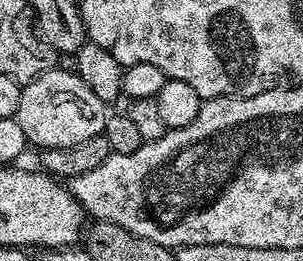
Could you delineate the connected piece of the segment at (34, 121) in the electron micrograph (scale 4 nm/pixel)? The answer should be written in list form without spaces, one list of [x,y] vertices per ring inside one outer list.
[[[47,68],[36,80],[22,86],[16,120],[27,142],[38,149],[76,147],[76,143],[102,136],[102,129],[106,125],[107,102],[96,99],[88,83],[84,83],[77,72],[67,69]]]

